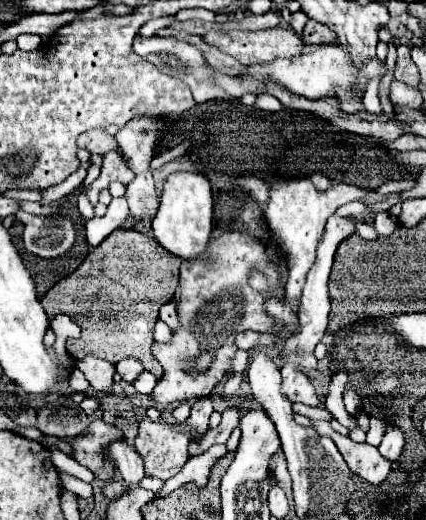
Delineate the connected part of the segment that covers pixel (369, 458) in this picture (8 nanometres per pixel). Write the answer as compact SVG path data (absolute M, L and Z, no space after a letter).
M319 420L313 424L313 428L319 432L319 434L325 434L329 438L333 438L333 442L337 444L339 452L343 454L347 466L351 472L355 472L359 478L363 478L365 482L373 484L373 486L379 486L387 474L391 472L391 462L385 462L385 458L381 458L379 450L375 446L369 446L369 444L357 444L353 442L351 438L347 436L341 436L337 434L329 422L325 420Z

